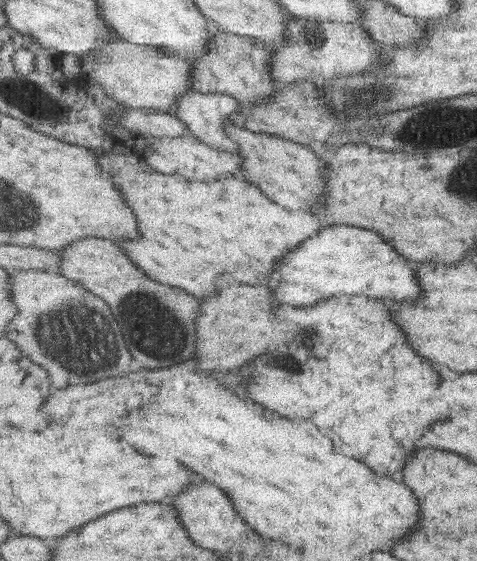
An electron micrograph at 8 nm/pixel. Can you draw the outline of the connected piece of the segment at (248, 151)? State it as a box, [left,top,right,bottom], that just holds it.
[225,124,326,211]

